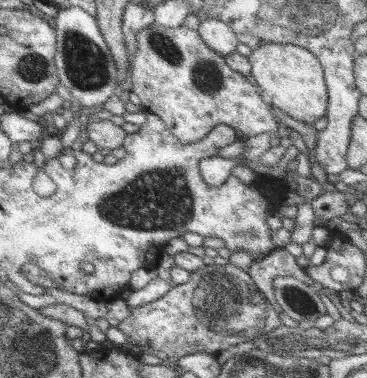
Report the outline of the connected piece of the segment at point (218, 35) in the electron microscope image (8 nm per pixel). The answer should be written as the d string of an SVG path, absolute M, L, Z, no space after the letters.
M207 18L200 21L198 35L214 53L224 58L233 54L239 44L235 32L221 20Z

